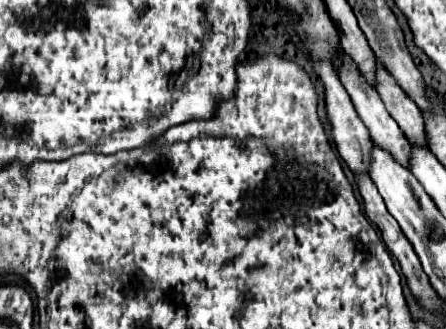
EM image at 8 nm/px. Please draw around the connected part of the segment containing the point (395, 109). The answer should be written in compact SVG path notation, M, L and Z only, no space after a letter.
M375 57L375 65L377 93L391 117L401 125L401 131L405 131L405 135L423 135L423 127L419 127L419 109L415 107L413 99L407 97L393 79L393 75L383 69L385 65L381 63L381 59Z

